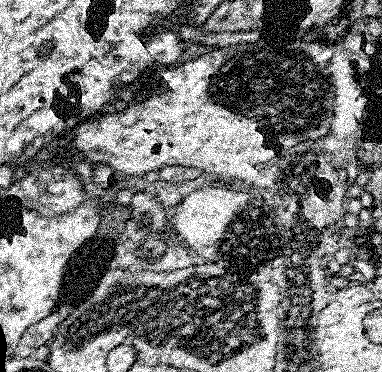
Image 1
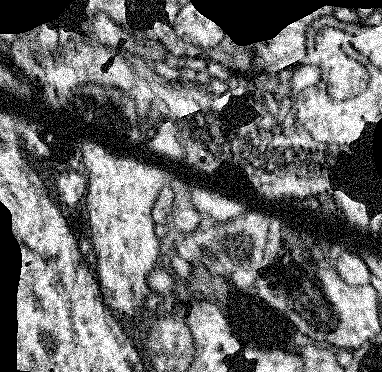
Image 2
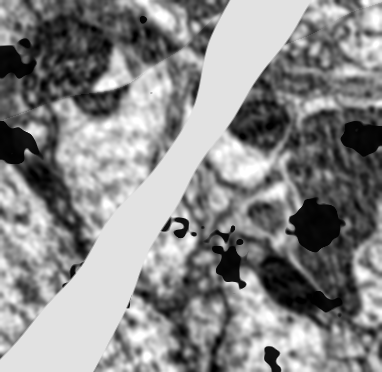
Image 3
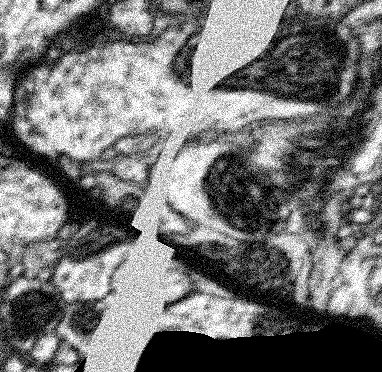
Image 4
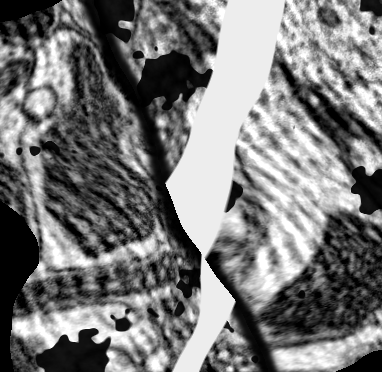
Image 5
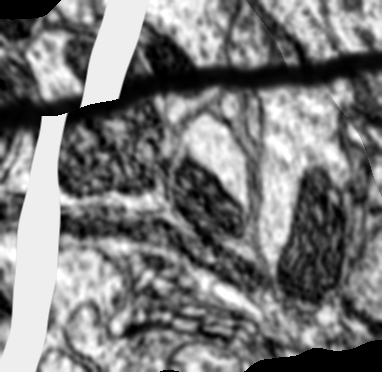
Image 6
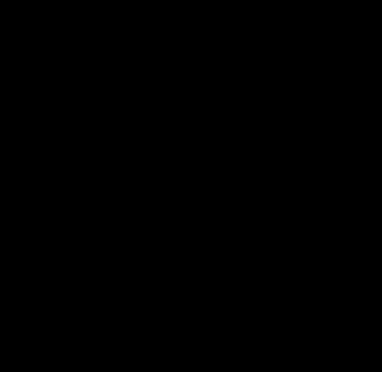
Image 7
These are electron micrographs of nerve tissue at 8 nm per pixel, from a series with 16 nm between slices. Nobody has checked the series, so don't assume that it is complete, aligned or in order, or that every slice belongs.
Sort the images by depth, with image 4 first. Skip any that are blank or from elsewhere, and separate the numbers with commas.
4, 3, 6, 2, 5, 1

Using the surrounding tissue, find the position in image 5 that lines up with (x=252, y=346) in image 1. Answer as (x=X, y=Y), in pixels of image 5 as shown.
(x=79, y=244)

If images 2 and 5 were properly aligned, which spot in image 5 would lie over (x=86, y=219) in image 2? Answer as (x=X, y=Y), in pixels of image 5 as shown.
(x=325, y=126)

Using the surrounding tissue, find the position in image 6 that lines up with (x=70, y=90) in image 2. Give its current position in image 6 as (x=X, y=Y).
(x=321, y=307)

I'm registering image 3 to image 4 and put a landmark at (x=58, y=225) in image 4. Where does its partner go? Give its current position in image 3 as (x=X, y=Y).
(x=312, y=322)

